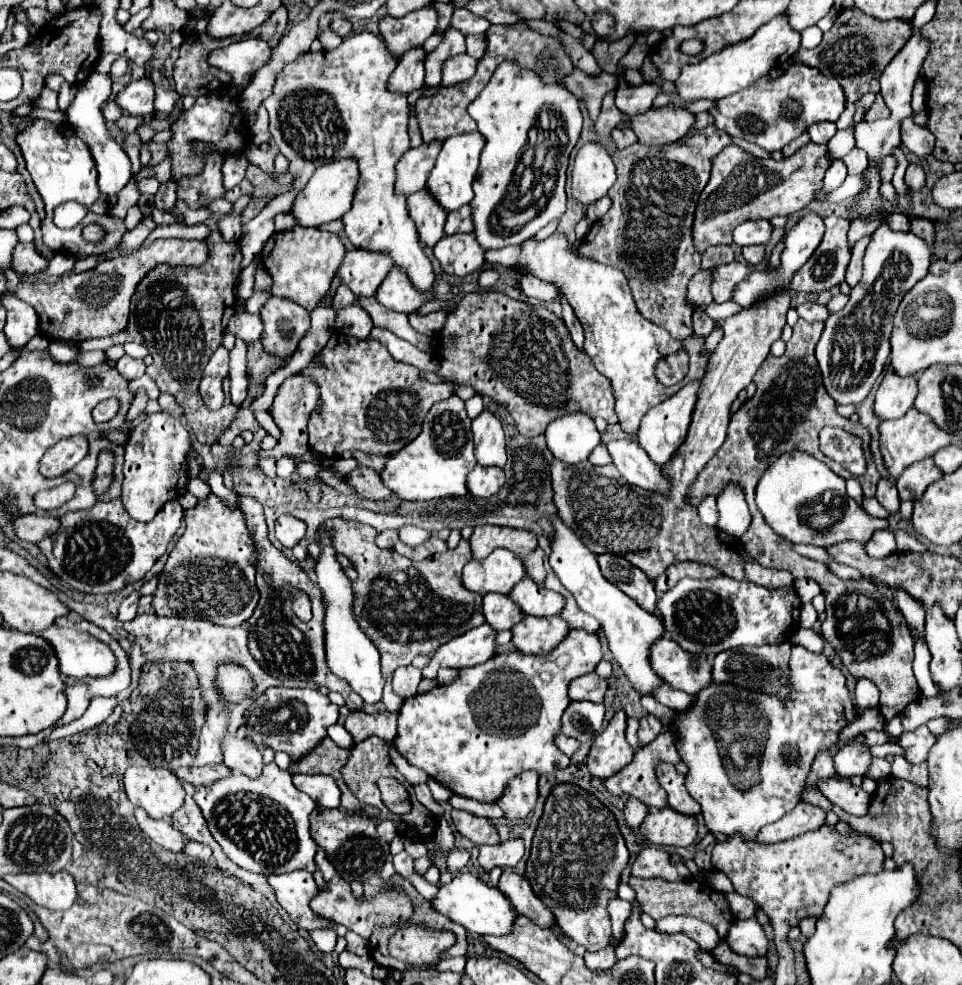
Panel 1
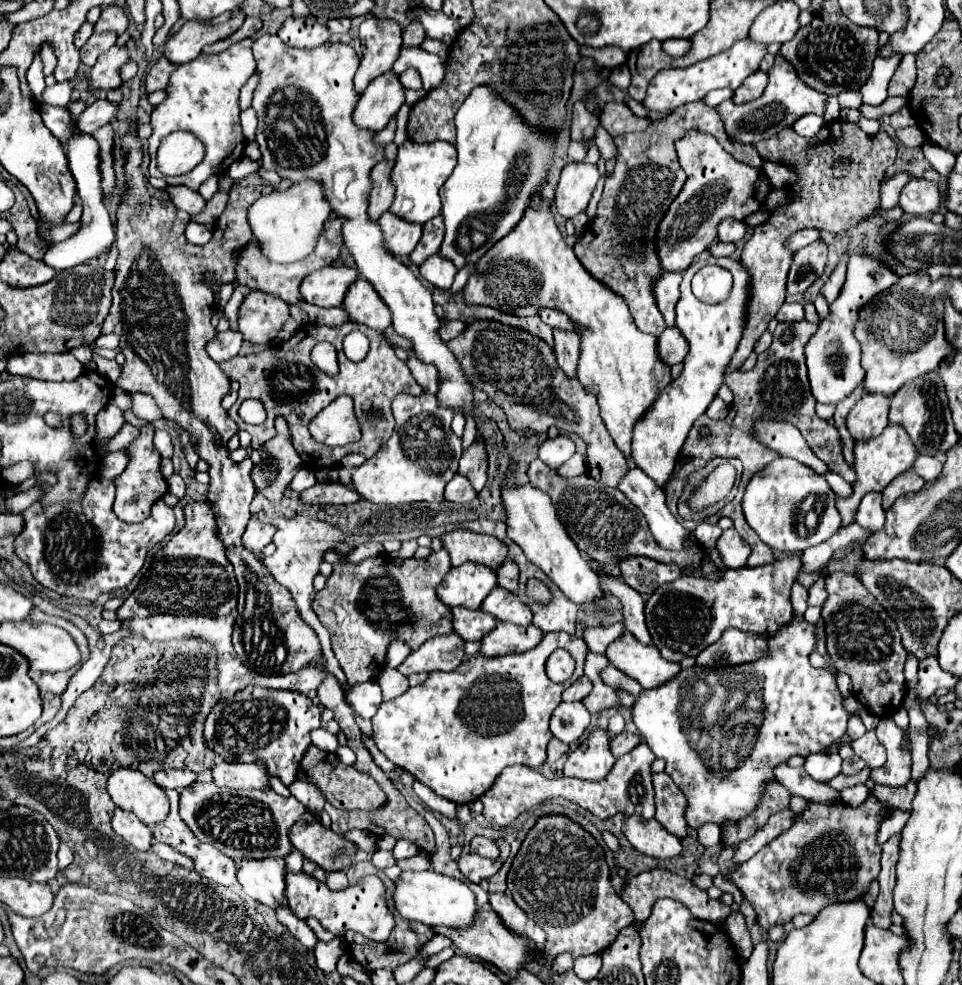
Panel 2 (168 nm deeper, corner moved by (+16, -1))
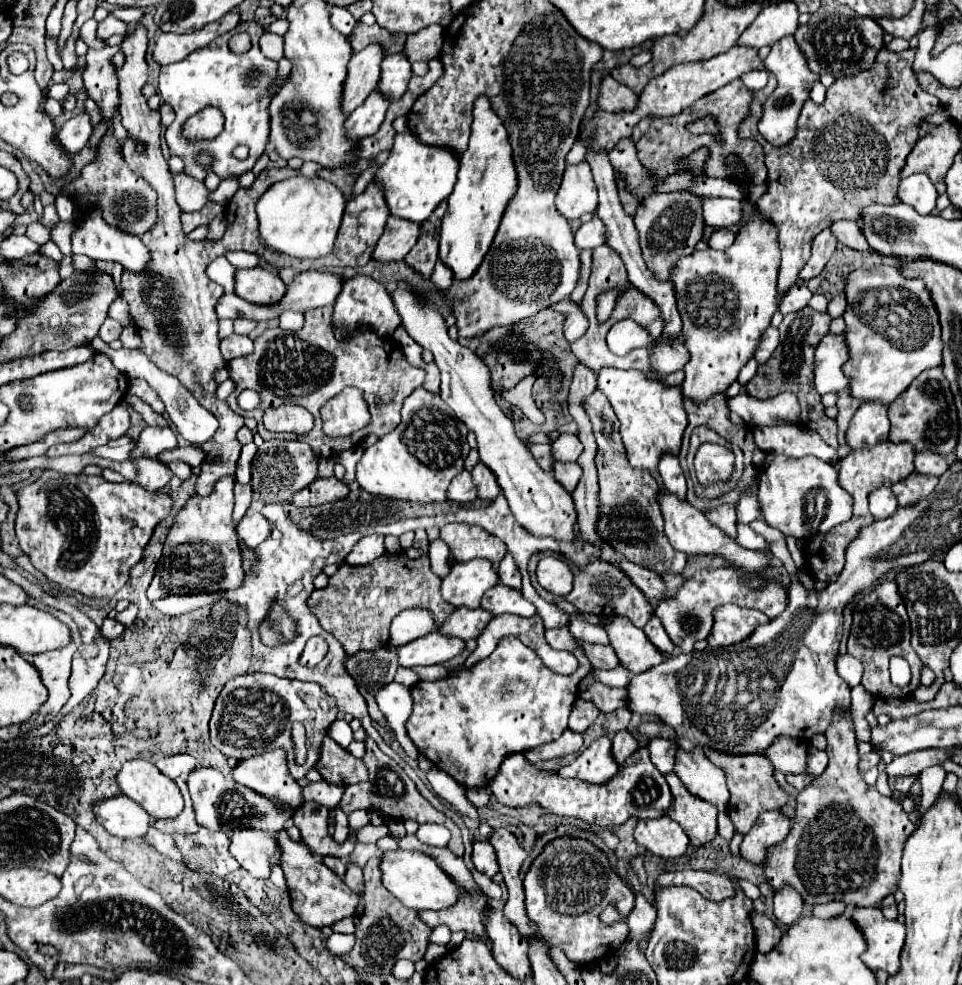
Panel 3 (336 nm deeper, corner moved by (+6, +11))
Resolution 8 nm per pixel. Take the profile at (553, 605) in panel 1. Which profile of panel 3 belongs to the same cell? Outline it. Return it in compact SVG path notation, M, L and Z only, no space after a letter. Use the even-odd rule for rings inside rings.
M500 583L494 585L486 595L482 597L482 609L490 611L492 615L502 615L502 613L516 613L522 617L532 617L534 605L522 597L520 591L502 587Z

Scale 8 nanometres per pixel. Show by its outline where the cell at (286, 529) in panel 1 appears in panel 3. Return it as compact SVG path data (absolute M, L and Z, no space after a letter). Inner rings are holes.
M250 507L238 525L238 537L250 549L256 549L262 541L266 541L270 537L270 521L262 513L258 513L256 509Z

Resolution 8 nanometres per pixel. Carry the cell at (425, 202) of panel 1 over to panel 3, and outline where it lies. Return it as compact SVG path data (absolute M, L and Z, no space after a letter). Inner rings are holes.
M394 215L388 217L386 229L382 237L378 239L378 245L374 249L374 259L378 261L400 261L406 257L406 253L414 247L420 235L420 225L410 223L408 219L394 219Z

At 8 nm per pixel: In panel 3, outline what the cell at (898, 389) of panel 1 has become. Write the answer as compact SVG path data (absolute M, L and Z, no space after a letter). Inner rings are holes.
M862 403L850 421L846 441L852 449L862 445L876 445L888 439L888 431L888 407L882 407L882 403Z

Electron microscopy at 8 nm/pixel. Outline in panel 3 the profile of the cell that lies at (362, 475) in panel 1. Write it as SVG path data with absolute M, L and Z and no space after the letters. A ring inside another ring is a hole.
M318 477L314 483L310 483L310 487L298 491L298 495L294 495L292 503L296 507L308 507L308 505L322 505L322 503L332 503L332 501L338 501L342 497L348 495L348 485L342 483L340 479L336 477L330 477L330 479L322 479Z

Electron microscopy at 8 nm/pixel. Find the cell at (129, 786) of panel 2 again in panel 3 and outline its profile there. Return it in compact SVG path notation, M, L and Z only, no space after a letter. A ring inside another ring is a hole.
M126 761L116 779L122 793L140 803L154 819L176 817L184 807L178 785L160 773L150 761Z

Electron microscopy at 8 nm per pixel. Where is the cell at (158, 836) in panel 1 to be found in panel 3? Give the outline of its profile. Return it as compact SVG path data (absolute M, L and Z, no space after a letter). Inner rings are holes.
M126 795L104 799L94 807L94 813L98 823L102 823L110 835L120 839L138 841L150 827L150 815L146 815L146 811Z

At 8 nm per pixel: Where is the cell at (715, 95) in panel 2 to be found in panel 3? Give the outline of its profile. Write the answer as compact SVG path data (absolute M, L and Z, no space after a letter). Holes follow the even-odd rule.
M754 69L754 71L746 73L746 75L742 75L740 79L742 79L742 83L744 83L750 91L756 91L756 89L762 89L762 87L766 85L768 73L766 73L764 69Z

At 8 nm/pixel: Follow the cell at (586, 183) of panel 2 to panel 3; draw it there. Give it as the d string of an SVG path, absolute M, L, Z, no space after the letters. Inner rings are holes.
M586 161L566 165L562 185L556 195L556 207L568 221L578 219L582 213L596 211L598 193L590 165Z

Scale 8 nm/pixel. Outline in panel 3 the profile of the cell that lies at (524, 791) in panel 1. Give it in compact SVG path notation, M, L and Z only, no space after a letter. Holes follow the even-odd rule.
M640 747L626 759L626 763L618 769L618 773L604 785L594 783L582 783L582 779L562 779L556 775L556 771L538 769L522 753L508 755L502 761L502 767L494 781L490 783L490 789L498 803L508 807L524 807L538 803L546 811L566 815L566 817L580 817L588 823L608 827L608 825L622 825L628 817L640 817L640 819L652 819L666 815L672 795L668 789L668 783L664 775L654 767L650 761L648 747Z

